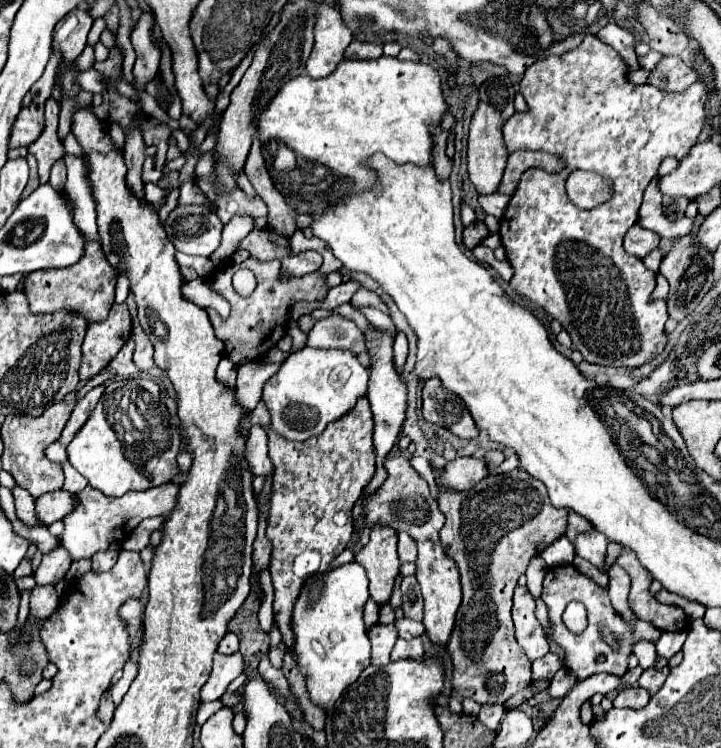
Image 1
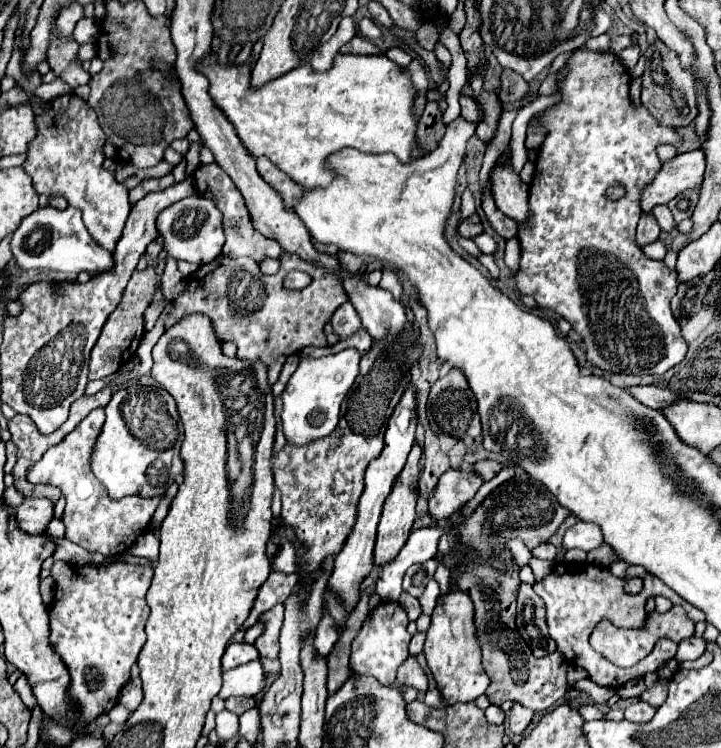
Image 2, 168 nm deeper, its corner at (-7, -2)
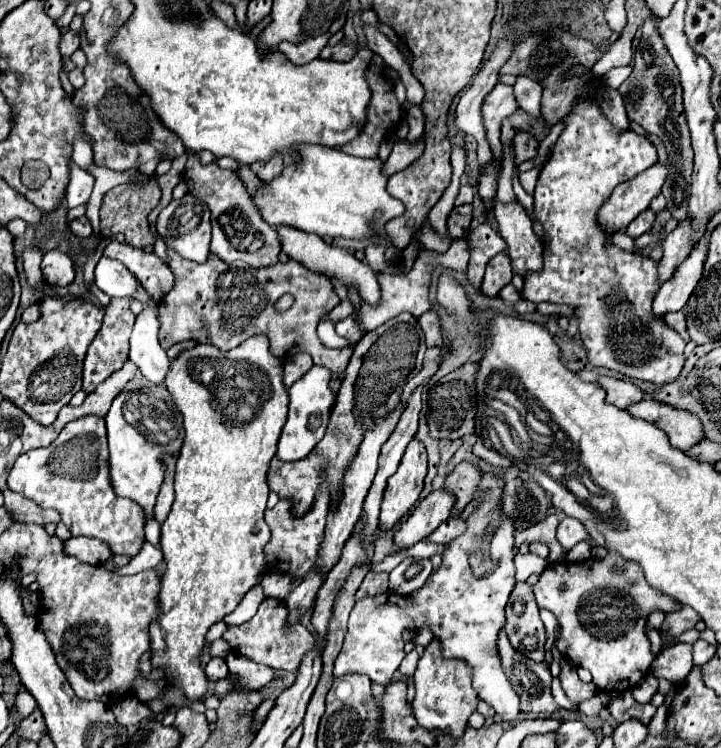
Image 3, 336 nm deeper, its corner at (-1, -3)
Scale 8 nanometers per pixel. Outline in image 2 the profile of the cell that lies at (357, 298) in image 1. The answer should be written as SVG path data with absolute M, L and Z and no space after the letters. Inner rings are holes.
M385 268L385 270L383 270L383 278L381 278L379 286L391 292L395 300L400 300L402 295L402 284L395 270L391 270L391 268Z

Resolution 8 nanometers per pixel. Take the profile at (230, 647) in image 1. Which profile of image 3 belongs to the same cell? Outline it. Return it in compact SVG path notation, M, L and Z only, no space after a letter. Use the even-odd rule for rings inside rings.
M213 657L209 663L207 663L207 667L205 667L205 671L207 671L207 677L211 679L211 681L219 681L219 679L223 679L223 677L227 677L227 663L225 663L225 659L221 659L221 657Z

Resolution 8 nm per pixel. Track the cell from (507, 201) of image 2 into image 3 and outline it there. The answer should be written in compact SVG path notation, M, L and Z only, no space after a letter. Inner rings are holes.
M517 199L511 203L495 201L493 213L497 219L497 229L507 243L513 271L523 277L527 271L537 271L543 267L543 245L533 231L533 223L525 207Z

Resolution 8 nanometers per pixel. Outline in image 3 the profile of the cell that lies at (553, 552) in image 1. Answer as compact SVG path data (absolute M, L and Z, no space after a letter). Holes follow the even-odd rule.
M587 541L577 543L573 549L567 551L567 561L569 563L579 563L579 561L587 561L591 557L591 547Z

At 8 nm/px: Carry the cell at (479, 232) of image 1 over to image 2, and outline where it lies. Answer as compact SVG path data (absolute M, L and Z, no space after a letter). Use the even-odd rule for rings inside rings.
M473 214L473 216L465 218L465 220L461 220L459 226L457 226L457 232L459 232L463 238L475 238L477 234L481 234L483 228L481 228L481 220L479 220L479 216Z

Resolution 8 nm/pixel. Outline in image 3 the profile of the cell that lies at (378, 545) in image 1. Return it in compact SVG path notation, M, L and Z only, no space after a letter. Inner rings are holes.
M413 439L405 449L399 469L389 477L379 515L381 533L389 531L415 505L423 489L425 473L427 473L425 447L423 443Z

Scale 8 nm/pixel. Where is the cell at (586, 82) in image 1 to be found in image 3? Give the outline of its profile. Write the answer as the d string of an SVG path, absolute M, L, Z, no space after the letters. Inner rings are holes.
M597 77L587 85L587 93L577 99L571 107L571 113L563 117L563 131L553 145L547 163L543 163L541 167L533 193L533 215L543 225L543 269L529 271L525 275L521 297L533 303L549 301L575 307L571 317L575 317L579 323L579 331L591 365L605 367L633 379L663 385L673 381L683 369L685 341L661 317L653 315L651 303L659 289L657 261L653 261L651 257L643 257L641 253L625 253L623 249L615 247L613 243L609 243L611 233L597 221L597 213L609 199L611 191L623 181L629 181L655 165L657 153L649 139L633 131L617 131L611 125L601 109L601 95L605 91L607 85L603 77Z

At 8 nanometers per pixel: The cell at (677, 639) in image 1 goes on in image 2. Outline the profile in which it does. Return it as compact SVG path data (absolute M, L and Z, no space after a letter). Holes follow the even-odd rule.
M687 638L677 648L677 660L697 660L705 652L705 640L703 638Z

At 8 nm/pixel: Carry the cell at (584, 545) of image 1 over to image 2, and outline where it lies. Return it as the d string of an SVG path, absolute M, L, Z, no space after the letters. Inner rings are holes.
M579 520L575 526L571 526L565 536L563 536L563 546L565 548L581 548L585 552L597 548L603 542L603 534L597 524L593 522L583 522Z

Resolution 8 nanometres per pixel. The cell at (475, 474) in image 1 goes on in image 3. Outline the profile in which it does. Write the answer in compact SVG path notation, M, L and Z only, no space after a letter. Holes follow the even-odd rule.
M445 489L431 491L409 515L401 529L395 533L395 547L405 549L431 535L443 521L449 519L455 505L455 495Z

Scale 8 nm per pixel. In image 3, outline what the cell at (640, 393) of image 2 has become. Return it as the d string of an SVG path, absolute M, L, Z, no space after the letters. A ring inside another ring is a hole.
M603 377L599 381L599 385L607 391L607 403L619 407L619 409L627 409L633 403L639 403L645 397L645 391L635 387L633 383L627 381L619 381L613 377Z

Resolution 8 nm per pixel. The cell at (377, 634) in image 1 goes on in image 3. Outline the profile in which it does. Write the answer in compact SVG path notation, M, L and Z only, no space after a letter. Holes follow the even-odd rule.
M485 473L483 475L483 487L491 487L495 481L495 491L489 495L493 501L487 501L471 519L467 521L465 535L453 539L447 543L447 549L443 553L443 563L439 571L423 585L419 595L403 597L395 595L391 591L367 597L355 603L351 617L349 617L349 629L343 641L343 649L335 661L333 675L343 677L351 673L367 675L373 683L387 685L398 670L405 657L402 633L405 629L419 631L425 625L431 625L433 635L443 643L443 655L453 659L463 659L473 667L473 687L479 693L483 701L487 701L499 719L513 723L519 717L519 697L509 685L507 677L503 675L501 661L497 655L495 639L499 629L505 623L505 603L509 593L515 585L515 565L513 565L513 523L499 513L499 495L501 495L501 483L495 475ZM489 523L495 525L495 535L489 543L489 557L495 565L493 573L485 577L473 575L473 569L469 565L469 555L479 549L481 545L481 533L489 527Z

